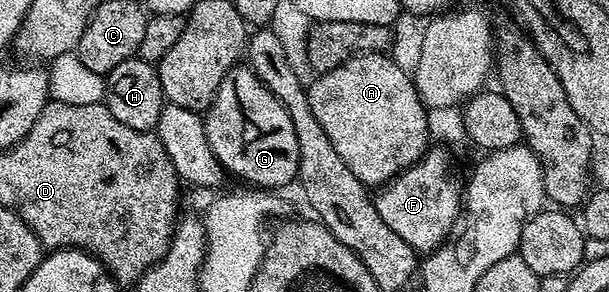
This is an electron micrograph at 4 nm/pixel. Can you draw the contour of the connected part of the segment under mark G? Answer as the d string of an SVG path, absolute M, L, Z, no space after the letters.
M238 63L222 79L215 99L206 110L204 117L204 135L207 137L214 155L225 174L241 177L249 181L249 186L259 187L264 191L280 191L283 185L297 180L298 167L298 135L294 135L294 123L290 115L286 115L286 107L264 86L262 79L247 64Z

